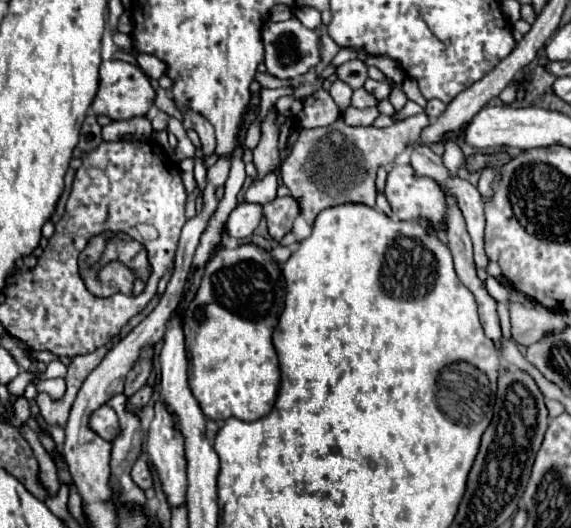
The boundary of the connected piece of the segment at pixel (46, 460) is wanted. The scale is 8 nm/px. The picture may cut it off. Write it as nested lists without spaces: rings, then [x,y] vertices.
[[[26,424],[20,427],[20,432],[31,446],[35,457],[37,457],[37,461],[39,461],[43,487],[49,491],[49,495],[57,495],[57,491],[59,491],[59,479],[57,479],[57,465],[55,465],[55,461],[53,461],[51,455],[43,449],[43,445],[41,445],[41,441],[37,439],[35,432]]]

